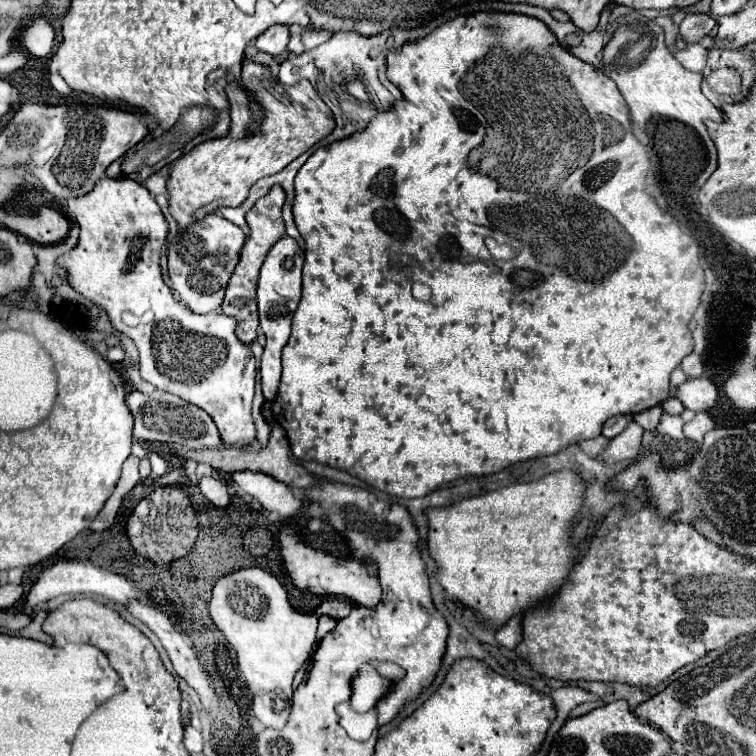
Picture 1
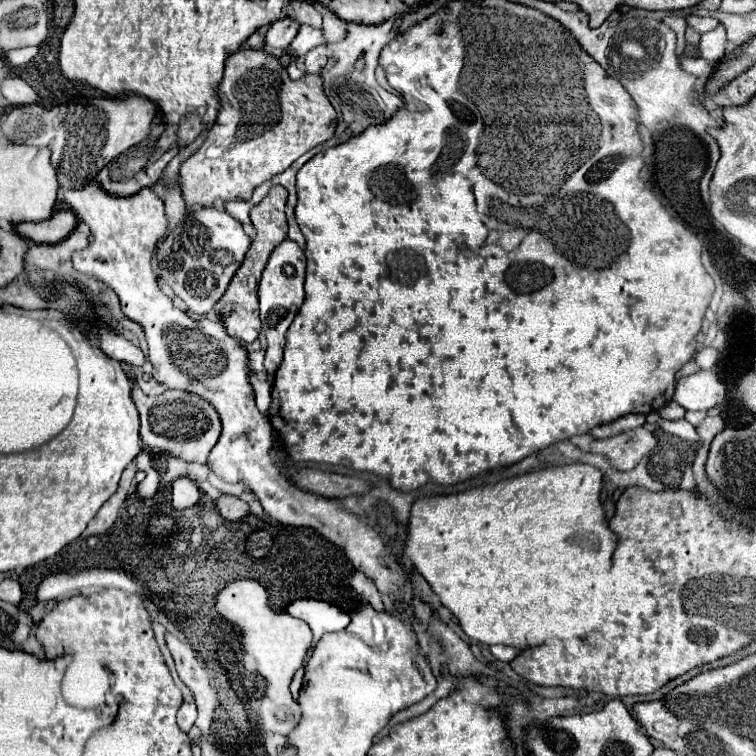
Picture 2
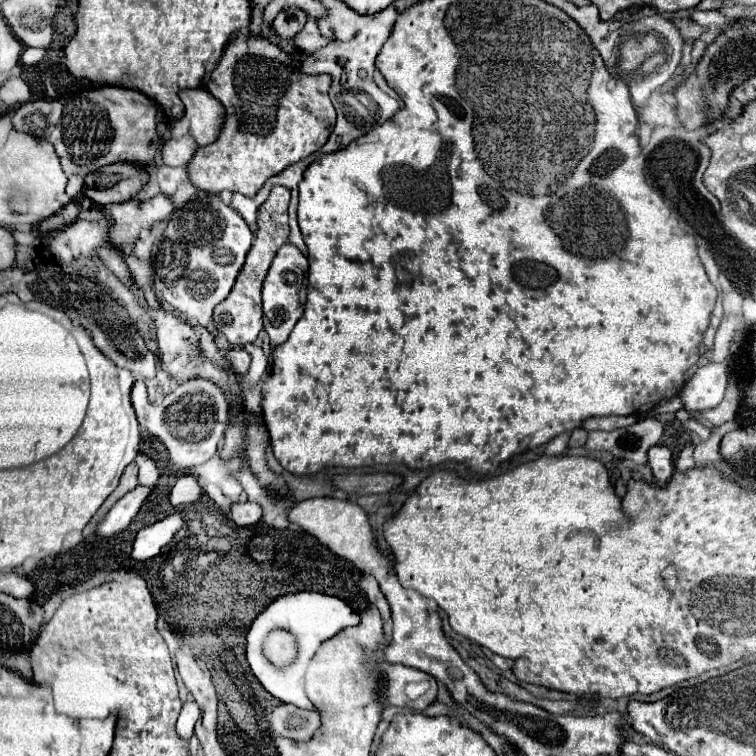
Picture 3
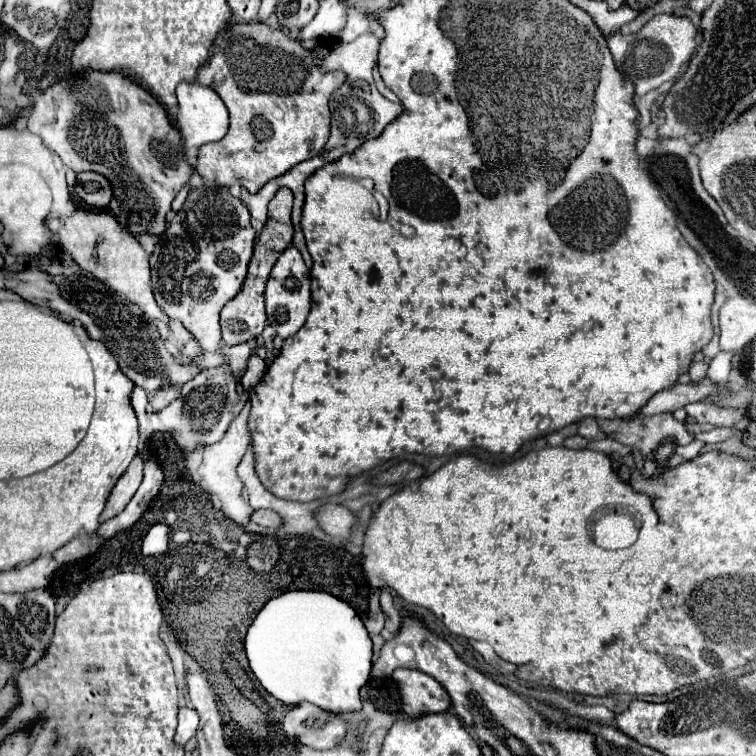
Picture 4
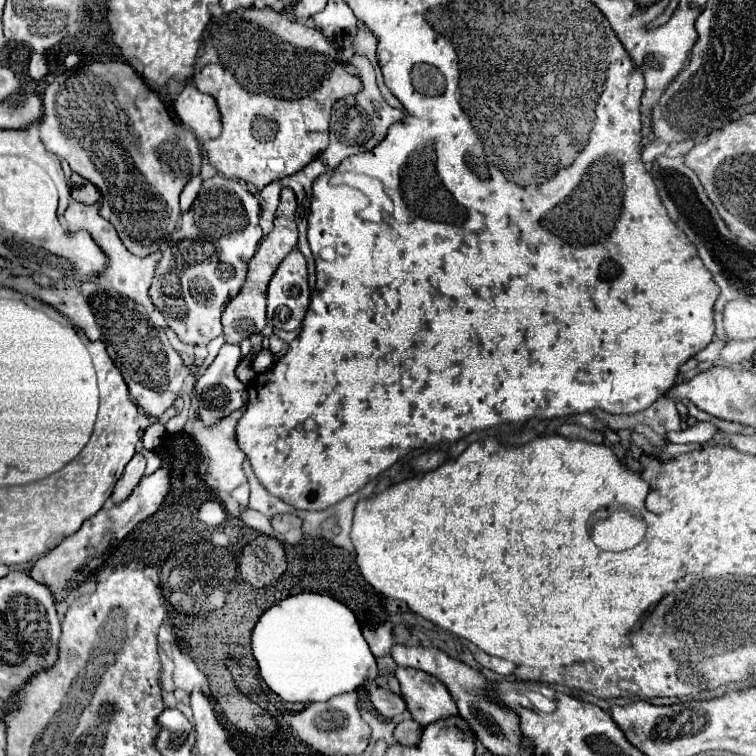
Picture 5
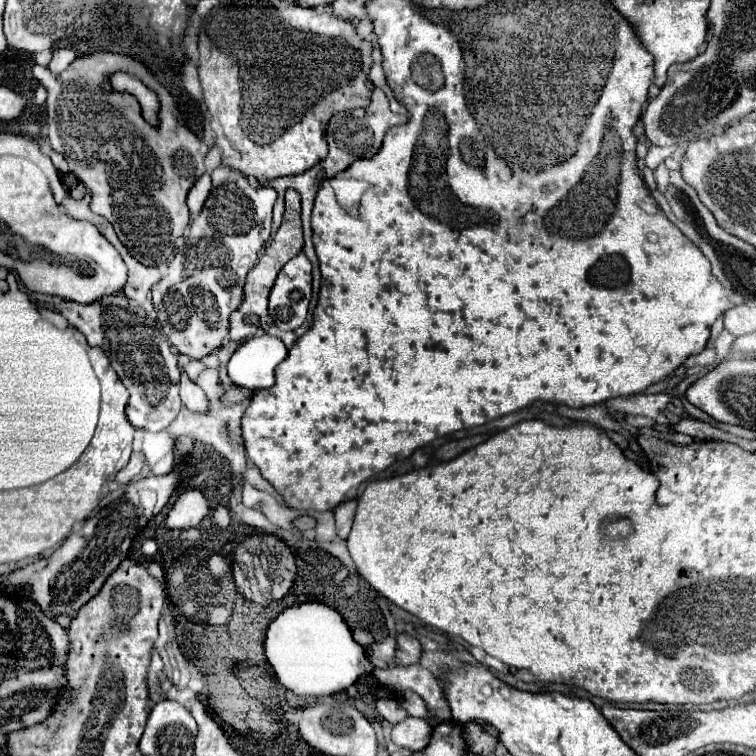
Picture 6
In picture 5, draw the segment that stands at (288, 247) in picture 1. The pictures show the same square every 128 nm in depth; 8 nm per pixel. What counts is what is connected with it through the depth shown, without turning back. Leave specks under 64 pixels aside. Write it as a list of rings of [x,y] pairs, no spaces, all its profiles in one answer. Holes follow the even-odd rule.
[[[292,250],[278,266],[278,270],[274,272],[270,286],[268,286],[268,324],[272,324],[274,328],[292,332],[296,330],[302,320],[304,314],[308,310],[308,302],[310,302],[310,288],[308,288],[308,270],[306,270],[306,260],[302,256],[300,250]]]

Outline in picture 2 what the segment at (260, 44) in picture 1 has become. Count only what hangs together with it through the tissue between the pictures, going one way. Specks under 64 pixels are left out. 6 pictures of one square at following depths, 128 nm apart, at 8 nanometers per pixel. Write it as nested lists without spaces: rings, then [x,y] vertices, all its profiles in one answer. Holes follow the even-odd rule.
[[[282,18],[282,20],[272,22],[266,32],[266,46],[282,48],[282,50],[288,48],[290,42],[294,40],[294,36],[298,34],[298,28],[300,28],[300,24],[292,18]]]

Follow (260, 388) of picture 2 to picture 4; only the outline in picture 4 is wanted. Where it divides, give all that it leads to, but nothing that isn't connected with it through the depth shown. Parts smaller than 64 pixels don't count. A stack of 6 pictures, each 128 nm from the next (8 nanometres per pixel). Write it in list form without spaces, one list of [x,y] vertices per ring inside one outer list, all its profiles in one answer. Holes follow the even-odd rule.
[[[202,186],[188,194],[182,210],[172,218],[168,234],[160,236],[150,256],[152,288],[158,306],[170,318],[180,320],[206,352],[220,350],[218,314],[242,288],[252,246],[254,230],[250,226],[250,212],[240,198],[230,196],[228,188]],[[251,354],[247,361],[247,368],[241,379],[243,388],[249,392],[260,382],[267,369],[267,364],[257,354]]]

